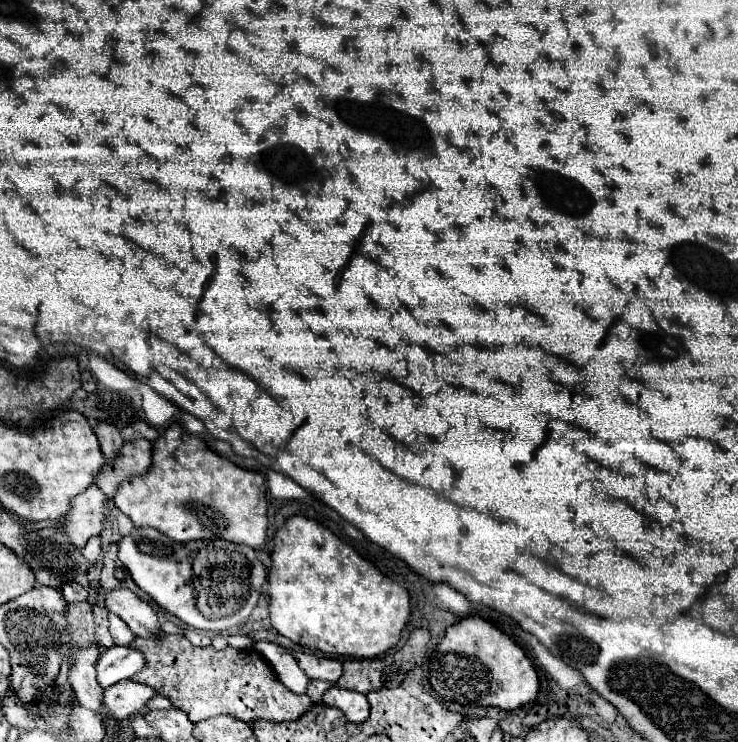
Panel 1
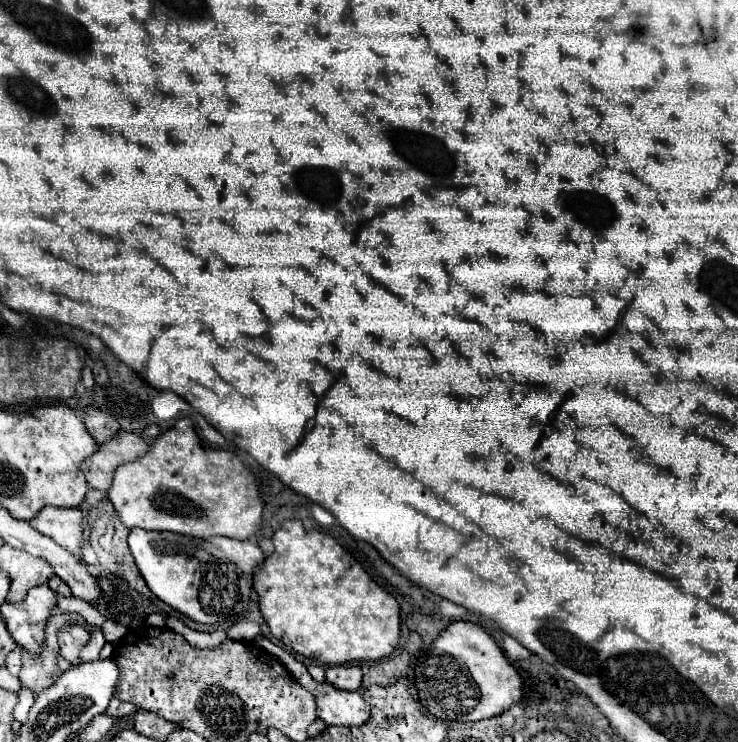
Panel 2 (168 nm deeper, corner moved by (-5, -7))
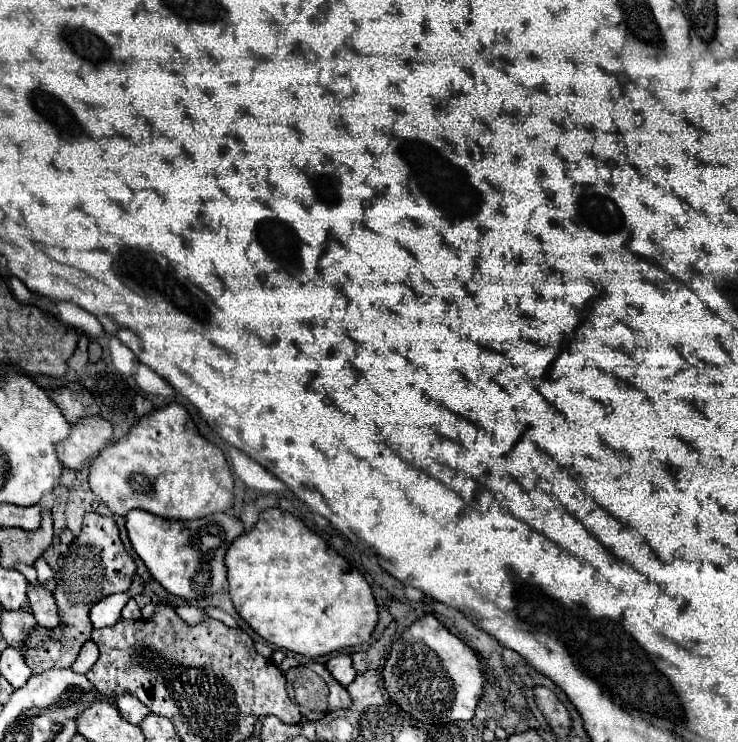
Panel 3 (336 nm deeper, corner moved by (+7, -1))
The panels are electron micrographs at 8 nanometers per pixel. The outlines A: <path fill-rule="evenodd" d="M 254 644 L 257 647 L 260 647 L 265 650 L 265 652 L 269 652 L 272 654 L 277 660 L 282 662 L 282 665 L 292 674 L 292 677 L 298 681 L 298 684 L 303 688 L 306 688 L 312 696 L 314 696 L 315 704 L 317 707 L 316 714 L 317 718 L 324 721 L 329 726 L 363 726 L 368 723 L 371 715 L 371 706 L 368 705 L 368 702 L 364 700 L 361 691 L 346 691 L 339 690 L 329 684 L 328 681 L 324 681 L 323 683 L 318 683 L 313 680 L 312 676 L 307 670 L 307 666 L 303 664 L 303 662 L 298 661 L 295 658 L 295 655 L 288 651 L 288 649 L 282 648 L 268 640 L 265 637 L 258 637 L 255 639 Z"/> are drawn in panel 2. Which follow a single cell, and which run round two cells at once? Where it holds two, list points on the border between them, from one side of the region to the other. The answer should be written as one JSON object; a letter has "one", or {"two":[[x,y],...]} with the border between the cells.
{"A":"one"}

